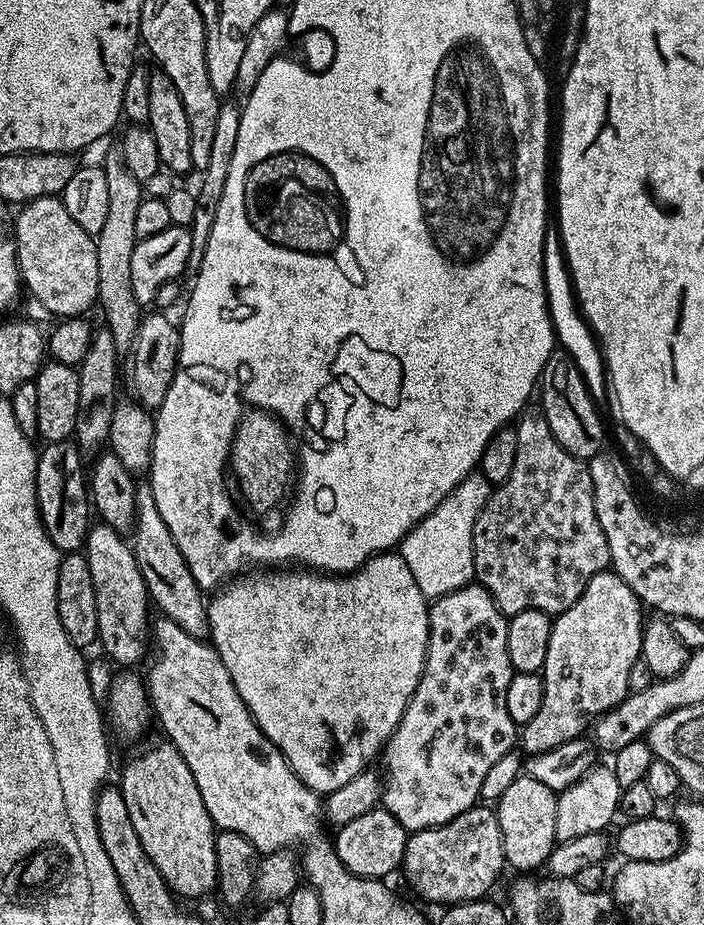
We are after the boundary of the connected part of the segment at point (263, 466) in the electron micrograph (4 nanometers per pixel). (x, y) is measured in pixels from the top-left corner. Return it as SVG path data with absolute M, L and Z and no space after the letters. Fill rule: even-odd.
M259 410L245 411L240 418L240 424L232 435L232 450L230 453L230 472L236 475L236 484L244 495L244 500L256 512L268 512L280 499L290 492L290 481L294 476L294 444L290 433L271 412Z

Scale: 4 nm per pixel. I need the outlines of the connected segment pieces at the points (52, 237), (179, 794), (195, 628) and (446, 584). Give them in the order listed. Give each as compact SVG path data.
M49 195L46 197L38 197L36 200L29 200L14 216L14 235L16 238L16 261L20 267L20 279L23 287L32 291L32 296L45 308L48 312L53 312L56 318L67 318L69 316L84 316L87 308L91 304L95 305L98 300L98 250L96 249L96 241L89 232L82 230L82 226L78 226L78 222L74 222L74 218L70 218L70 210L66 210L63 199L59 195Z
M171 742L156 744L124 764L118 787L126 800L127 813L134 824L142 849L158 868L177 897L204 896L217 887L219 874L215 858L218 829L202 802L202 790L186 766L186 758Z
M144 482L144 485L141 483L136 490L136 526L130 536L130 547L138 562L138 570L142 570L148 598L155 611L157 608L163 619L178 622L186 634L194 634L194 638L199 640L208 640L210 622L205 589L194 582L194 574L190 574L190 566L186 566L186 558L182 558L178 542L174 542L174 534L170 534L166 522L162 522L162 514L158 514L158 502L154 502L152 485L148 482Z
M473 474L466 477L433 512L426 514L426 518L415 524L400 541L398 555L406 562L406 566L410 566L410 574L414 574L418 590L422 590L422 594L429 601L473 583L476 575L476 567L472 565L474 522L478 514L482 514L488 497L492 495L492 489L493 485L489 484L485 476Z

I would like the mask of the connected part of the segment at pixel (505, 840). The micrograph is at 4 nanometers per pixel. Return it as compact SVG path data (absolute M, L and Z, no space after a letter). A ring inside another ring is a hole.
M521 774L495 801L494 807L498 826L502 830L502 850L507 867L541 868L548 863L552 849L558 841L554 830L554 814L556 813L557 793L550 790L535 778Z

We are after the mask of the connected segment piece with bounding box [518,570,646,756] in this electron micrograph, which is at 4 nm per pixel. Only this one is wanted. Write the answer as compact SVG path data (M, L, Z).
M605 570L590 578L586 590L582 590L574 606L553 619L550 647L546 649L546 662L542 669L542 706L539 707L538 714L528 724L523 725L518 736L519 747L528 756L537 756L546 750L562 746L562 742L583 737L587 733L584 731L587 728L589 731L595 717L621 704L626 695L630 666L634 666L634 662L640 659L642 634L646 623L646 616L640 613L640 608L642 609L642 602L634 594L634 590L630 590L630 586L626 586L626 582L622 582L622 578L615 572Z

